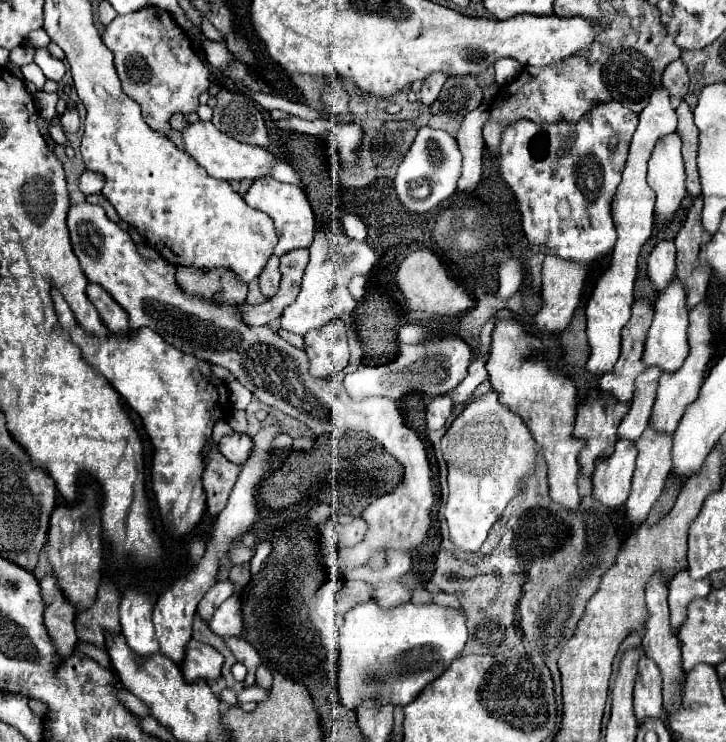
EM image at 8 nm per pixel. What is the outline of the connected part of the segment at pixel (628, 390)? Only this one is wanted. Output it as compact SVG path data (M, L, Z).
M636 302L632 308L632 318L622 330L622 354L610 374L600 378L598 390L612 394L618 402L628 404L634 392L634 380L644 370L642 352L646 334L652 322L652 308L646 302Z

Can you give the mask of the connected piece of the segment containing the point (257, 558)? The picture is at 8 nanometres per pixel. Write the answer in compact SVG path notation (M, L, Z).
M260 540L260 542L256 544L256 554L254 554L252 562L250 562L252 574L256 574L256 572L260 570L260 564L268 558L270 552L272 552L272 540Z

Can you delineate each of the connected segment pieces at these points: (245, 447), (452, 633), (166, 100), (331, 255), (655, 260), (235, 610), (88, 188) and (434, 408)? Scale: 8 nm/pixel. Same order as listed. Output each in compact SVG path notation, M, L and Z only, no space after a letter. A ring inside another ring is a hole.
M232 432L232 434L226 434L220 444L218 444L220 452L234 464L244 464L246 458L250 456L250 450L252 450L252 440L250 436L246 434L240 434L240 432Z
M374 600L356 604L344 616L340 628L342 650L338 660L342 660L342 666L362 670L366 682L358 690L342 690L342 704L348 710L358 710L358 706L386 706L386 702L392 706L410 704L460 654L466 638L466 616L456 608L404 602L402 606L384 610Z
M148 6L132 14L116 16L106 26L102 40L114 54L122 90L142 106L142 116L154 130L168 134L172 114L196 112L198 96L210 86L210 70L166 10Z
M316 232L316 238L310 246L310 262L302 278L302 290L294 300L294 304L290 304L282 312L280 328L294 334L306 334L308 330L322 328L332 318L352 312L354 298L348 292L348 280L354 272L360 272L366 276L372 270L374 262L376 262L376 254L368 244L358 244L348 236L340 236L340 240L334 246L334 238L330 234Z
M662 240L654 246L648 258L648 278L658 294L676 278L676 248L672 240Z
M236 596L222 602L212 618L206 622L208 628L218 636L240 636L242 634L242 614L240 614L240 602Z
M84 170L84 174L80 176L80 190L82 190L86 196L100 194L103 186L104 178L102 178L102 174L98 174L98 172Z
M436 396L430 400L430 404L426 406L426 426L430 430L438 430L446 424L448 416L452 414L452 400L450 396Z

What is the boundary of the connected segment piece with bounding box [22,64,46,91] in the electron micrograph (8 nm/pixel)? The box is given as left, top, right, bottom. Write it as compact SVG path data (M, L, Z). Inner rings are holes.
M26 64L26 66L22 68L22 74L24 74L26 80L30 80L30 82L34 82L34 84L38 86L38 91L42 91L46 82L46 76L42 74L42 70L40 70L36 64Z

